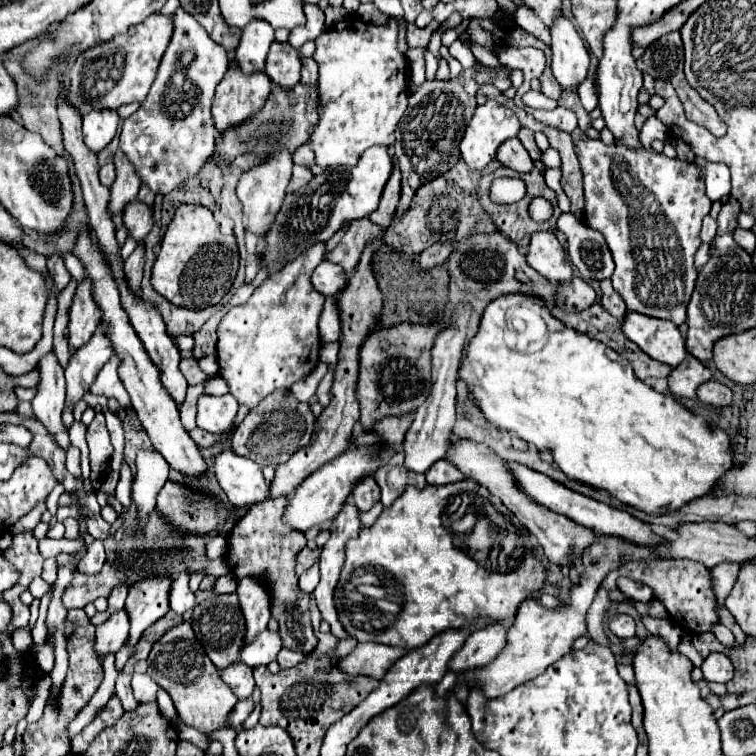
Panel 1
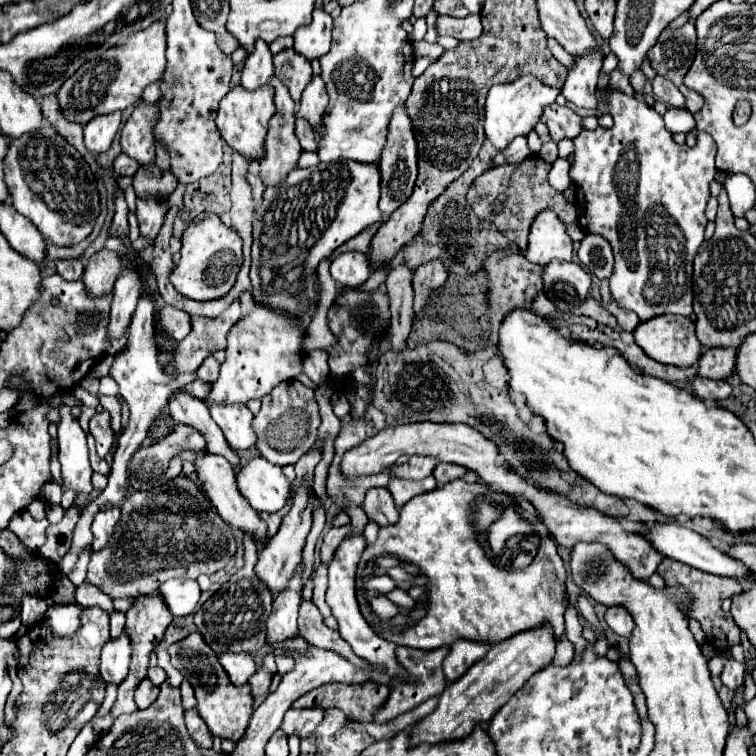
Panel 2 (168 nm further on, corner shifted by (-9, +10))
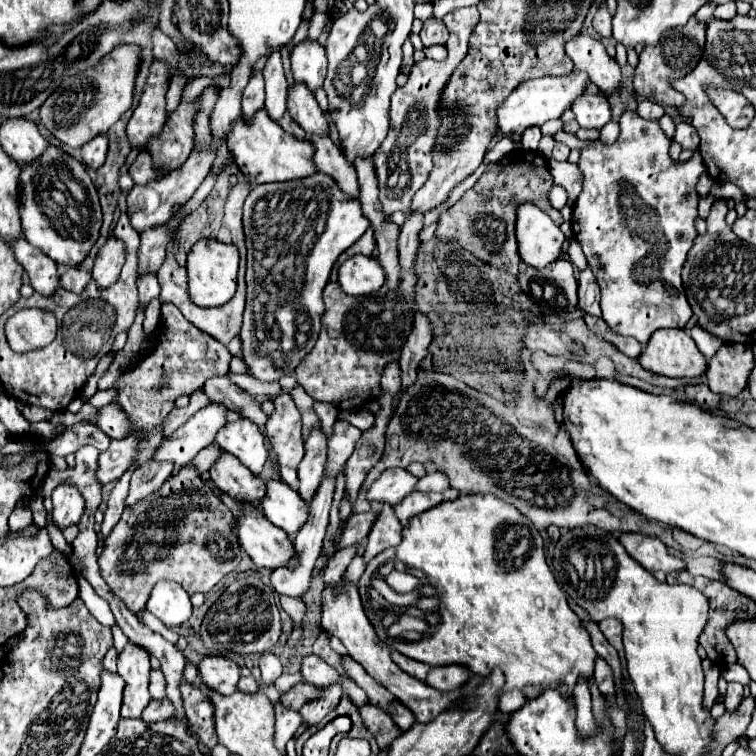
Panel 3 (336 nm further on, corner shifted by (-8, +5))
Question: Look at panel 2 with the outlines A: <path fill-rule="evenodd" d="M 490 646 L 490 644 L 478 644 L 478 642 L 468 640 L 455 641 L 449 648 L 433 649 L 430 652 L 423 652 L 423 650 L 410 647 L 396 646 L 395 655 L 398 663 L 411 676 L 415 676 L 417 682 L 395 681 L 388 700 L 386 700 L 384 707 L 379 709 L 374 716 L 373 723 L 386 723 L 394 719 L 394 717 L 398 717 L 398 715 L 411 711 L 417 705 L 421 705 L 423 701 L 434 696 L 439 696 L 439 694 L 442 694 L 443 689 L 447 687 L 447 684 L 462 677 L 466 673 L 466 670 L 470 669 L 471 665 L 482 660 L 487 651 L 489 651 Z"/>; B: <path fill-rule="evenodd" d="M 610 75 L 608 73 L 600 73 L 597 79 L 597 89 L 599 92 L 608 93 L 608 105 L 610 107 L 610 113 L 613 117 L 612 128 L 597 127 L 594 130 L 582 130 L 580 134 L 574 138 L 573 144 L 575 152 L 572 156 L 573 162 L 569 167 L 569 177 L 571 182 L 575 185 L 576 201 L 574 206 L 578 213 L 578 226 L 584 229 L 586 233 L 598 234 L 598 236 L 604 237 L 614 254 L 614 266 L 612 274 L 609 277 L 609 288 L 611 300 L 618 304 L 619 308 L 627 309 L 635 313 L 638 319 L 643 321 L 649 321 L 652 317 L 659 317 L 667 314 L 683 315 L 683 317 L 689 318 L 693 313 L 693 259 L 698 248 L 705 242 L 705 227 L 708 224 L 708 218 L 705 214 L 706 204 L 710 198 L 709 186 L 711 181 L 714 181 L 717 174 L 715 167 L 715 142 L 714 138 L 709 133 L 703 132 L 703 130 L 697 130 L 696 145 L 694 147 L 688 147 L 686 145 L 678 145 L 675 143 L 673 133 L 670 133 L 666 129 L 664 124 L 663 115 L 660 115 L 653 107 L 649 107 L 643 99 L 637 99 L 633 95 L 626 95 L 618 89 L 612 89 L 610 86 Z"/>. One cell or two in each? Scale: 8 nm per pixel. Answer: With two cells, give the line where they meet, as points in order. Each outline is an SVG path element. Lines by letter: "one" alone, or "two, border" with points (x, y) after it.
A: two, border (449, 648), (441, 663), (443, 676), (447, 683)
B: one

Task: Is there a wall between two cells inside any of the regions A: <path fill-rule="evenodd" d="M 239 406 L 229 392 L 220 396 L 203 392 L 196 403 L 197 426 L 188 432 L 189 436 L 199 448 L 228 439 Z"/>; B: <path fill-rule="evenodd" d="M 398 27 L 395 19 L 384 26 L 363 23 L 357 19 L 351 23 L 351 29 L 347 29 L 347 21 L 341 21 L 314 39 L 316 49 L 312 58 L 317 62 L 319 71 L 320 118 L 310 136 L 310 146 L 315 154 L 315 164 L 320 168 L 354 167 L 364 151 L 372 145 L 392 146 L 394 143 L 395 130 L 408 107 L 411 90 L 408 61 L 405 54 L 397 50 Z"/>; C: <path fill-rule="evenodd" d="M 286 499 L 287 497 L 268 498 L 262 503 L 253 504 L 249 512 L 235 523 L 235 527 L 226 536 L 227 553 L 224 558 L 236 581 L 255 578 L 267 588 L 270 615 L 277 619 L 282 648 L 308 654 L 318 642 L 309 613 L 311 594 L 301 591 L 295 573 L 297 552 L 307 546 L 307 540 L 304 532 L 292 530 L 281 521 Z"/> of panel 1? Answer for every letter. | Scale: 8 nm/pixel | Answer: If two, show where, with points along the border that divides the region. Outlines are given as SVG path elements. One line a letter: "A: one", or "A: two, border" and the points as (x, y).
A: two, border (197, 426), (206, 431), (228, 435)
B: one
C: one

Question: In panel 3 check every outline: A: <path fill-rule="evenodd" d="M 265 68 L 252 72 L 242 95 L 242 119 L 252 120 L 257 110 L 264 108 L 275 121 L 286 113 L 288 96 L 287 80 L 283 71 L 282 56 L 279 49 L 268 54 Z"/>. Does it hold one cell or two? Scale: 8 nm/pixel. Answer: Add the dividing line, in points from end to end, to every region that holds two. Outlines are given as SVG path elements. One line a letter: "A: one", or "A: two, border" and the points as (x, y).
A: two, border (262, 71), (265, 95), (263, 100), (264, 106)

